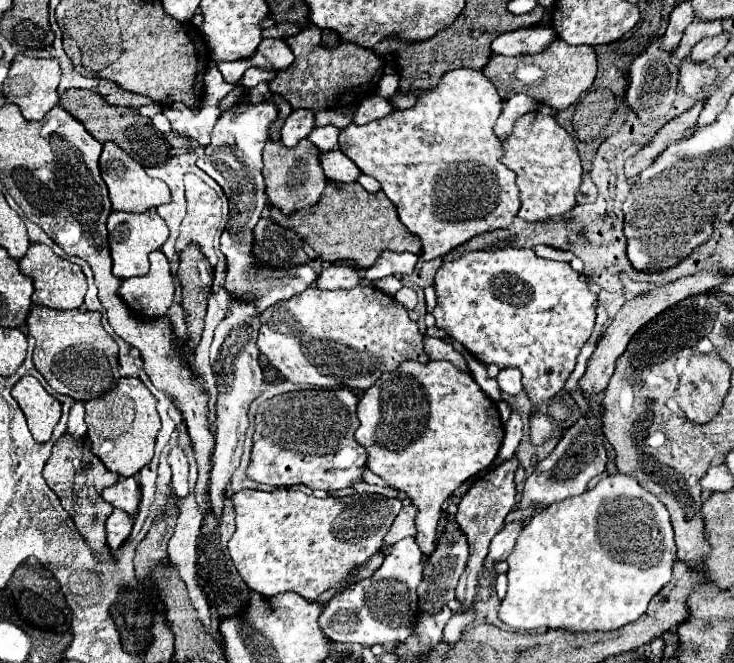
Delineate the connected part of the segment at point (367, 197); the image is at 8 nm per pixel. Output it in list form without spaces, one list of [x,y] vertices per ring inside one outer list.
[[[328,180],[324,194],[312,208],[282,214],[278,208],[270,206],[270,216],[278,224],[296,230],[320,254],[320,258],[330,264],[354,260],[356,266],[370,268],[376,264],[384,250],[414,254],[420,252],[420,240],[416,240],[416,236],[412,236],[412,232],[404,228],[392,200],[382,190],[378,190],[376,194],[366,192],[358,182],[340,184]]]

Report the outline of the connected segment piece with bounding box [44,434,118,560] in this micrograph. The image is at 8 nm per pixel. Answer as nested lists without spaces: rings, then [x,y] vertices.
[[[64,434],[52,448],[52,456],[44,468],[44,478],[46,478],[48,486],[58,494],[64,510],[74,520],[78,532],[82,532],[84,540],[88,540],[88,546],[92,548],[92,552],[96,552],[96,556],[100,556],[100,560],[110,560],[112,550],[106,544],[106,520],[112,514],[114,506],[102,498],[102,490],[116,484],[118,474],[110,472],[90,452],[90,444],[86,438],[74,440],[72,436]]]

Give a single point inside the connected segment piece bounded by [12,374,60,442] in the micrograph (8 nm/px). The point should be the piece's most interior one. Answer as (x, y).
(42, 411)

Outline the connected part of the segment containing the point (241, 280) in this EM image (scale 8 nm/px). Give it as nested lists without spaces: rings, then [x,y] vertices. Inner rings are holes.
[[[260,102],[260,104],[236,104],[236,108],[230,108],[224,112],[214,130],[212,130],[212,142],[206,146],[206,156],[198,160],[198,166],[214,178],[224,194],[230,200],[230,218],[222,232],[220,248],[228,262],[228,276],[226,276],[226,288],[236,298],[254,302],[260,312],[264,312],[268,306],[288,300],[294,294],[304,292],[308,286],[316,282],[316,272],[304,264],[296,266],[292,270],[270,270],[256,266],[252,260],[252,228],[262,216],[262,210],[268,204],[266,186],[262,178],[262,150],[264,144],[270,138],[270,126],[278,118],[278,108],[272,102]]]

